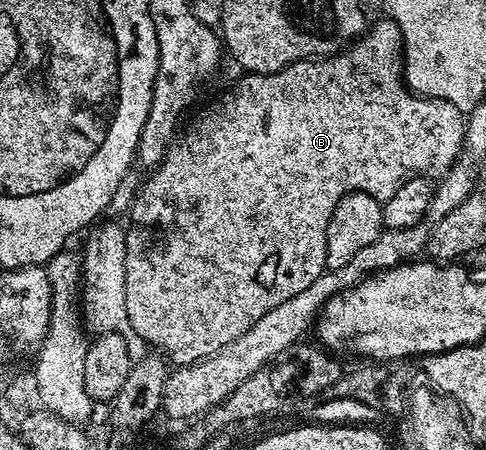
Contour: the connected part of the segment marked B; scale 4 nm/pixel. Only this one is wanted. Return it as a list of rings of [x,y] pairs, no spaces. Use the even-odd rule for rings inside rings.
[[[383,16],[379,23],[372,25],[362,36],[355,39],[354,43],[337,54],[331,55],[330,58],[321,58],[318,60],[304,60],[302,62],[294,62],[285,68],[281,68],[272,74],[253,74],[244,73],[238,81],[234,83],[235,91],[227,94],[224,98],[216,100],[212,106],[207,106],[185,129],[172,141],[167,148],[167,155],[163,157],[162,162],[150,171],[151,174],[147,178],[147,183],[138,187],[134,202],[131,203],[129,211],[129,219],[131,218],[132,226],[127,230],[127,251],[125,252],[125,308],[129,312],[129,324],[133,324],[133,332],[137,332],[137,336],[141,336],[148,347],[154,348],[156,351],[162,352],[168,363],[174,364],[176,367],[188,366],[194,362],[200,362],[203,358],[208,358],[211,354],[217,353],[225,348],[225,344],[233,344],[233,340],[237,340],[237,336],[241,336],[245,332],[249,332],[249,328],[253,328],[253,324],[257,324],[257,320],[261,320],[261,316],[265,316],[265,312],[273,312],[273,308],[277,308],[277,304],[285,304],[285,300],[290,300],[292,296],[297,296],[297,292],[305,292],[305,288],[309,288],[309,284],[313,284],[313,280],[317,280],[327,270],[327,229],[329,228],[329,220],[333,216],[333,208],[337,208],[339,199],[344,198],[346,194],[352,194],[354,190],[364,190],[369,196],[376,198],[378,202],[385,203],[406,181],[419,175],[442,176],[446,174],[448,168],[459,158],[459,153],[463,147],[463,137],[467,131],[467,123],[465,121],[464,111],[456,108],[453,104],[449,104],[440,98],[424,98],[407,89],[405,85],[405,59],[403,57],[403,37],[399,31],[399,26],[389,16]]]

